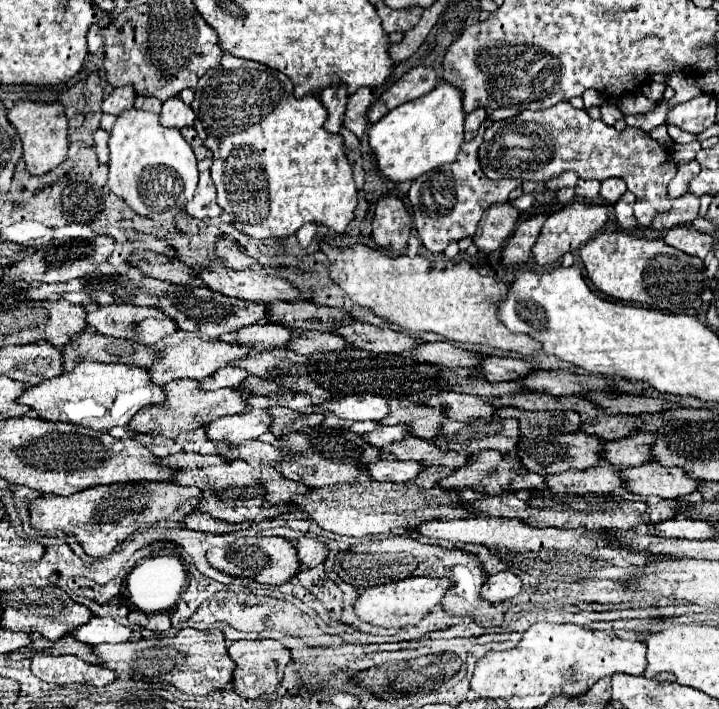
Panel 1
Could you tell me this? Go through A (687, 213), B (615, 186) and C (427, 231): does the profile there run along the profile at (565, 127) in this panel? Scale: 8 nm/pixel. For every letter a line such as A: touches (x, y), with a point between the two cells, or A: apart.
A: touches (661, 212)
B: touches (618, 178)
C: touches (481, 166)

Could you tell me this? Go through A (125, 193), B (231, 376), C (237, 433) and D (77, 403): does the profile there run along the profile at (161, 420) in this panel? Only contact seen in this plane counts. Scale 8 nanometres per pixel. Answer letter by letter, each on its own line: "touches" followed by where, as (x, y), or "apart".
A: apart
B: touches (214, 389)
C: touches (224, 416)
D: touches (148, 405)

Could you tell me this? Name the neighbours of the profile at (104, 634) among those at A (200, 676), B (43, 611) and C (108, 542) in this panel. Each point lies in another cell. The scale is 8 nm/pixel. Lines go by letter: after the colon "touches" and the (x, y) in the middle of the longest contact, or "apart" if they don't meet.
A: touches (111, 642)
B: touches (80, 625)
C: apart

